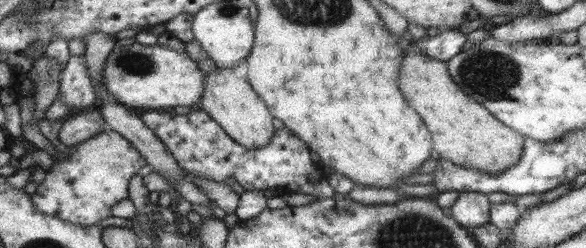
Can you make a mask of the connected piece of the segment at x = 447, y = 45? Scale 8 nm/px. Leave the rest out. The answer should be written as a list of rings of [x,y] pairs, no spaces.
[[[460,28],[445,29],[437,36],[427,36],[413,41],[414,45],[422,51],[422,55],[448,62],[466,48],[468,34],[463,34]]]

